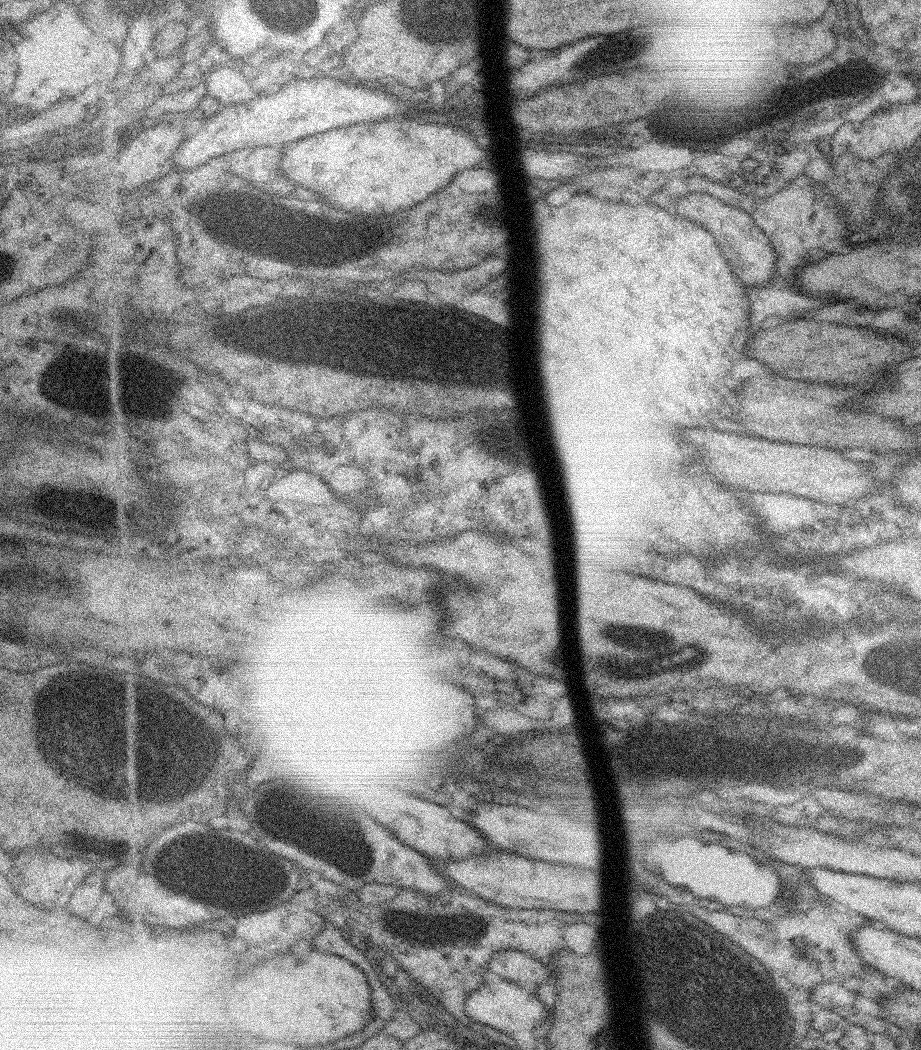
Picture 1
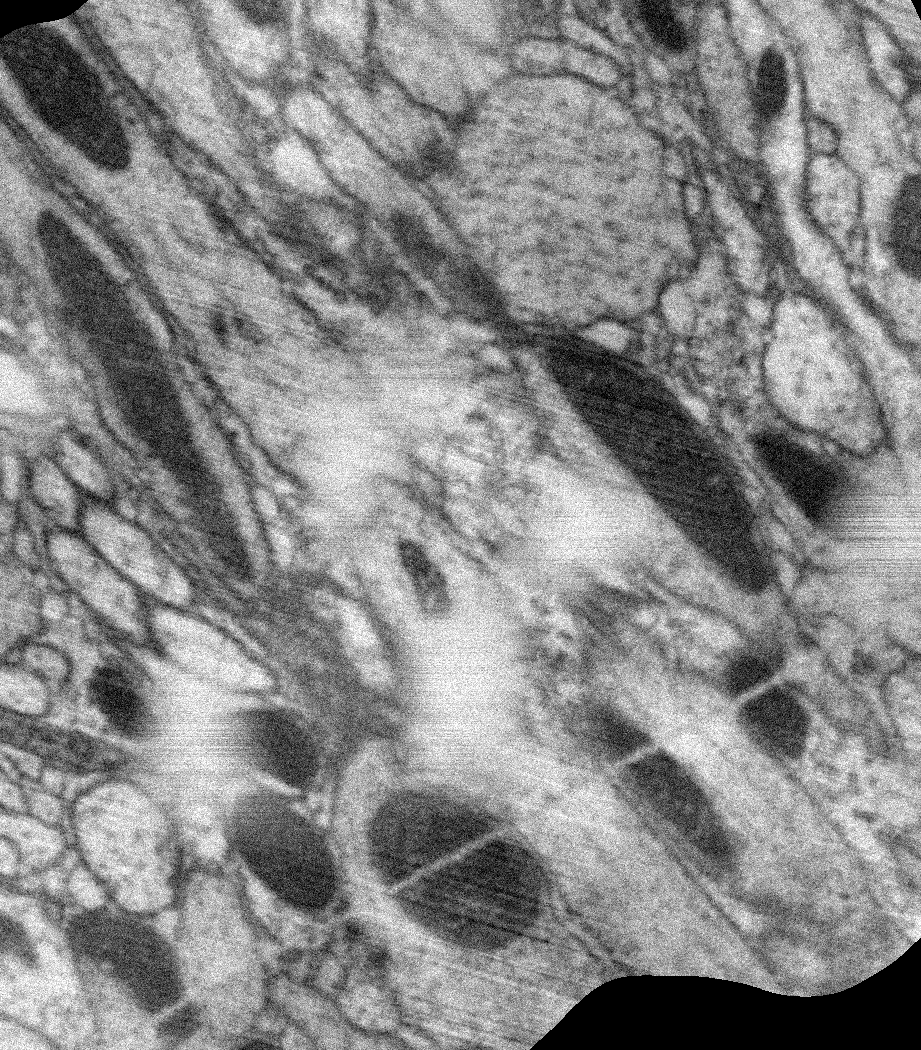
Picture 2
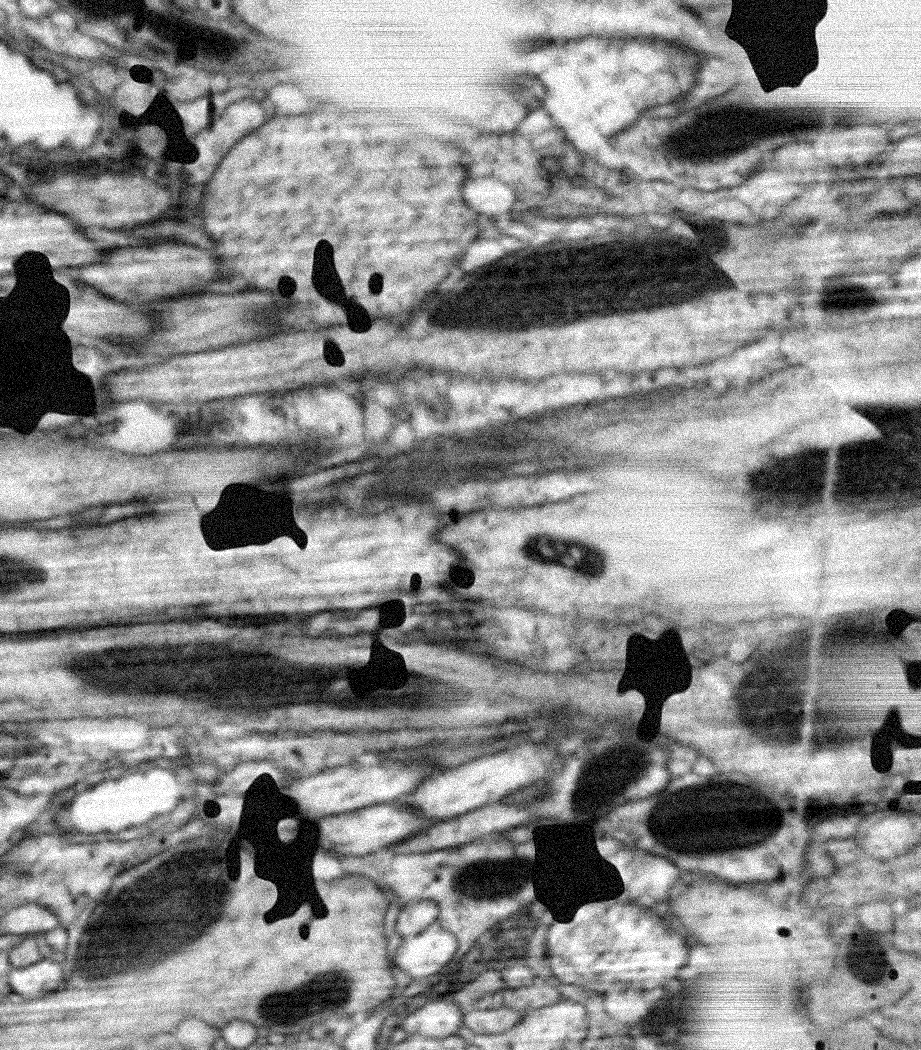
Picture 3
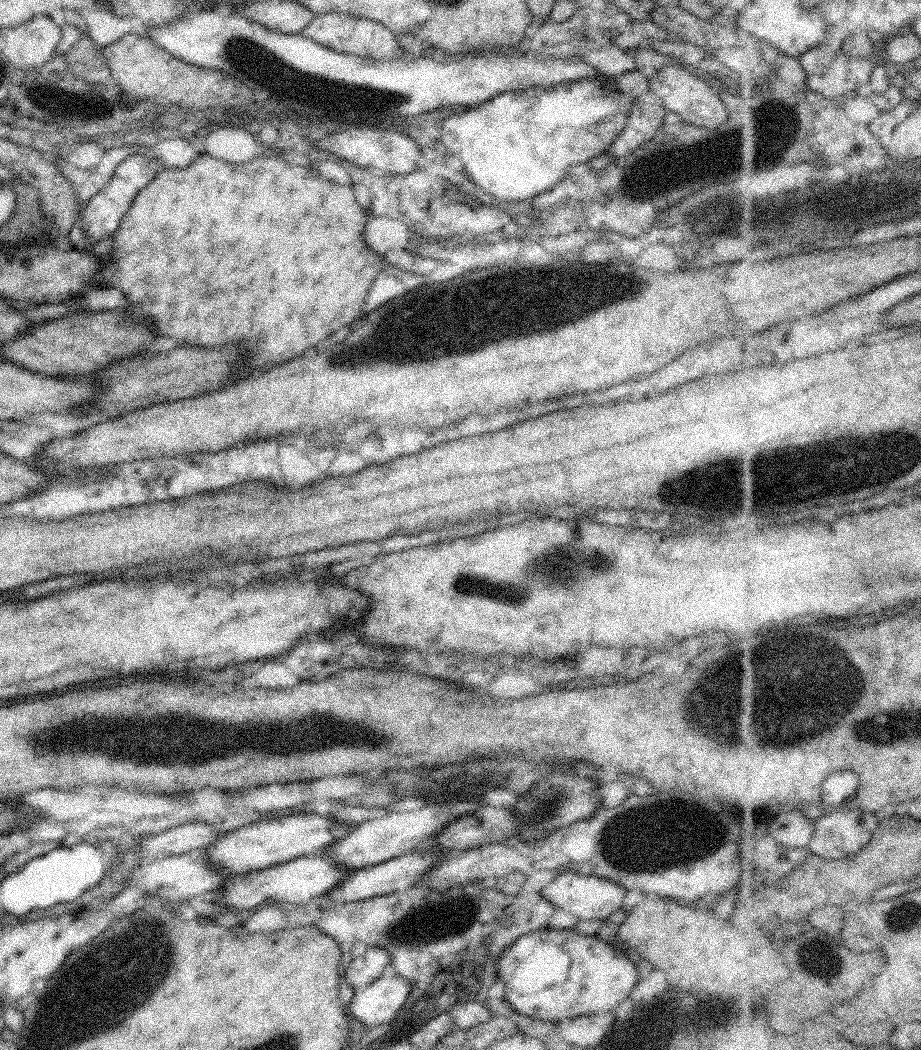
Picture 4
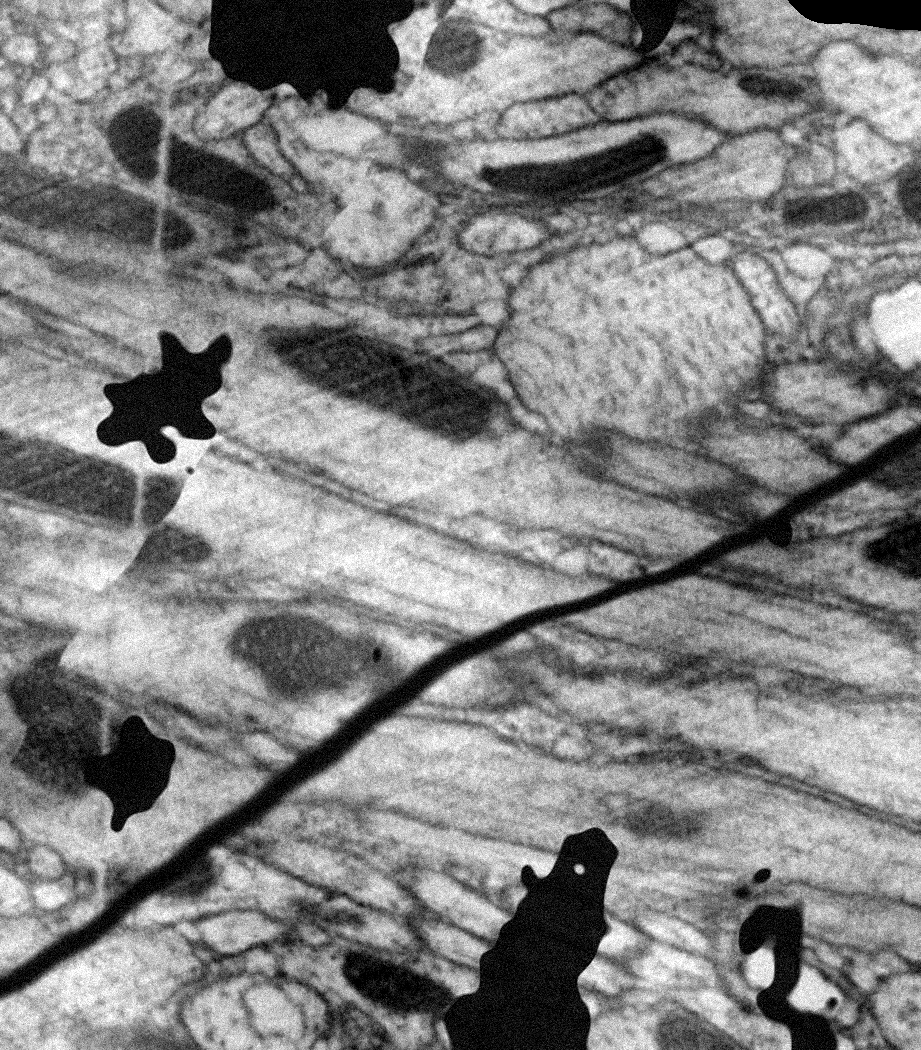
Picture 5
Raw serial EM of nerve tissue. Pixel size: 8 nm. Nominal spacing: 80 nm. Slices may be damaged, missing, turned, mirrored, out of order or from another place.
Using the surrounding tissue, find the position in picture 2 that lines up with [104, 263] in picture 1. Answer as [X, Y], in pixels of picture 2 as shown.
[865, 637]

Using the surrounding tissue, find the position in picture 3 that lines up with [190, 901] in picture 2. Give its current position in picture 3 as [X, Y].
[704, 925]

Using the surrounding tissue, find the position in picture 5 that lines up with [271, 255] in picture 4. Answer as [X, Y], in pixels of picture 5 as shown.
[612, 349]

